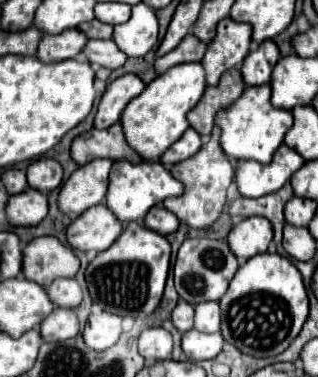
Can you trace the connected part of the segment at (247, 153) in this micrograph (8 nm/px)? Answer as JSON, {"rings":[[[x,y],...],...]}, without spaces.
{"rings":[[[270,84],[248,86],[244,94],[216,118],[216,124],[222,128],[222,150],[226,156],[236,160],[256,160],[260,164],[270,164],[274,152],[284,142],[286,132],[292,128],[294,118],[290,110],[280,110],[270,104]]]}

